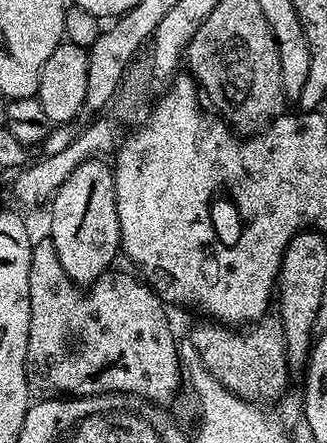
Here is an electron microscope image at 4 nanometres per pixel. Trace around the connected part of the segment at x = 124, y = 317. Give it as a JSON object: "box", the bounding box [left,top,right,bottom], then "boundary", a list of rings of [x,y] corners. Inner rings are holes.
{"box":[26,237,180,405],"boundary":[[[48,237],[32,246],[28,273],[30,328],[26,354],[26,380],[31,396],[38,399],[107,395],[110,391],[139,395],[150,403],[170,405],[178,395],[180,351],[174,347],[174,331],[163,300],[141,278],[133,279],[119,269],[111,269],[83,289],[73,283],[60,263],[54,243]]]}

